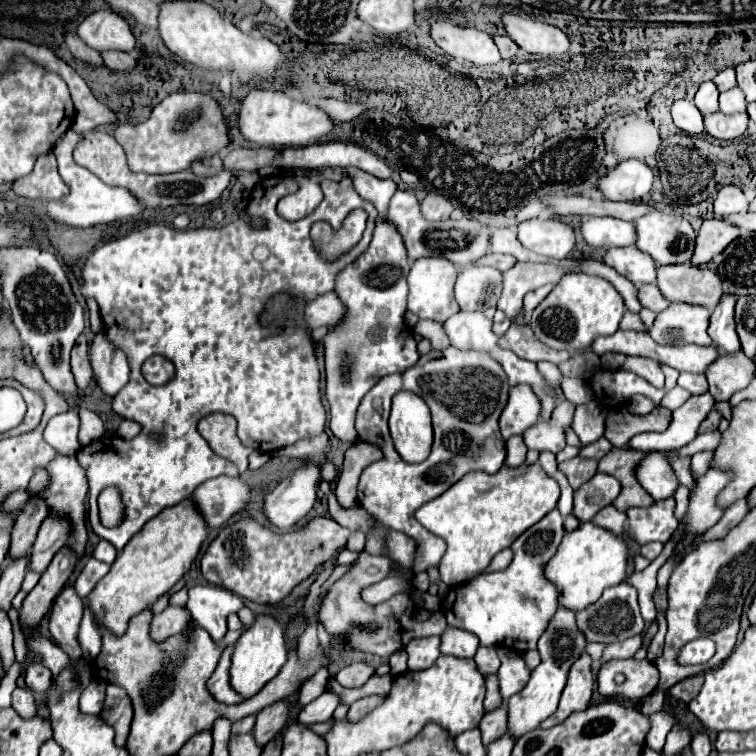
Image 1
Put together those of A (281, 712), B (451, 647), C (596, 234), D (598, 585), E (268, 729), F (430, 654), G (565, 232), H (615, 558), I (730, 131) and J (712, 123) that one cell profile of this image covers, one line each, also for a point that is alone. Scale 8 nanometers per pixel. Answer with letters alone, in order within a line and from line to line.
A E
B
C
D H
F
G
I J

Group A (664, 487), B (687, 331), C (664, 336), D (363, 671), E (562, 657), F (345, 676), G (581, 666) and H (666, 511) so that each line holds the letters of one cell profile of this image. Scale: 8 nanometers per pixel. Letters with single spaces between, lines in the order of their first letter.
A
B C
D F
E
G
H

